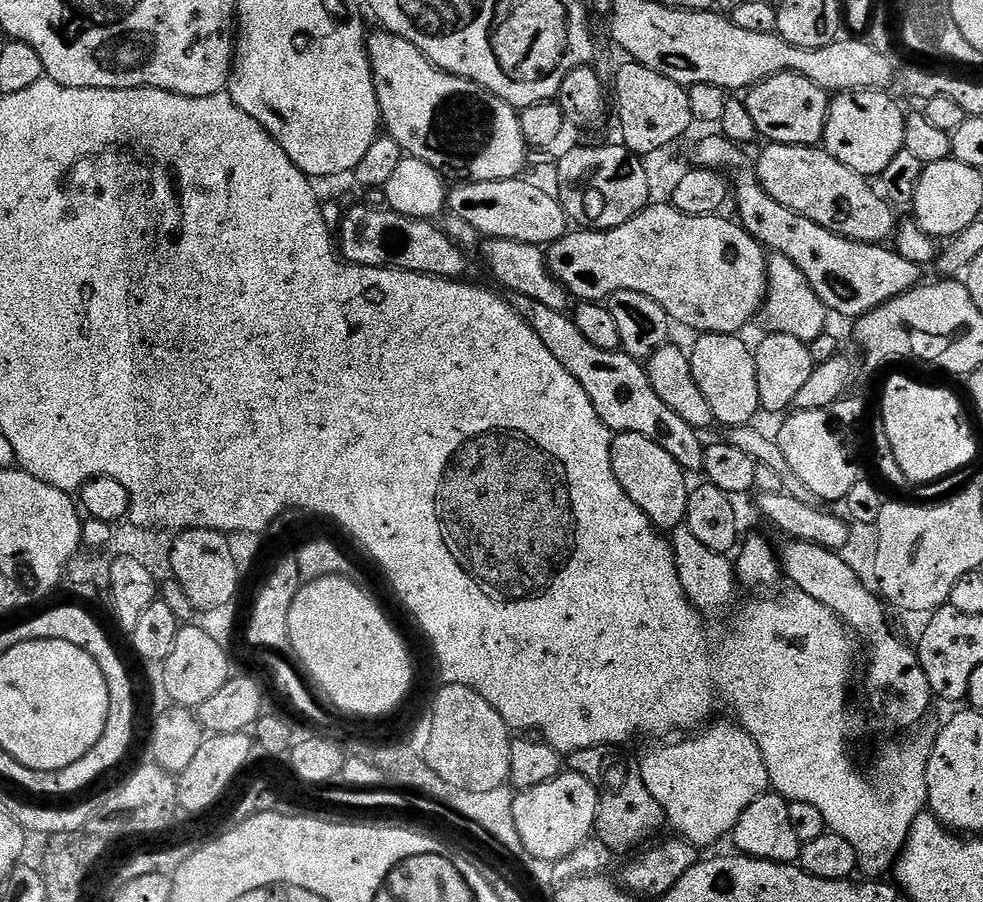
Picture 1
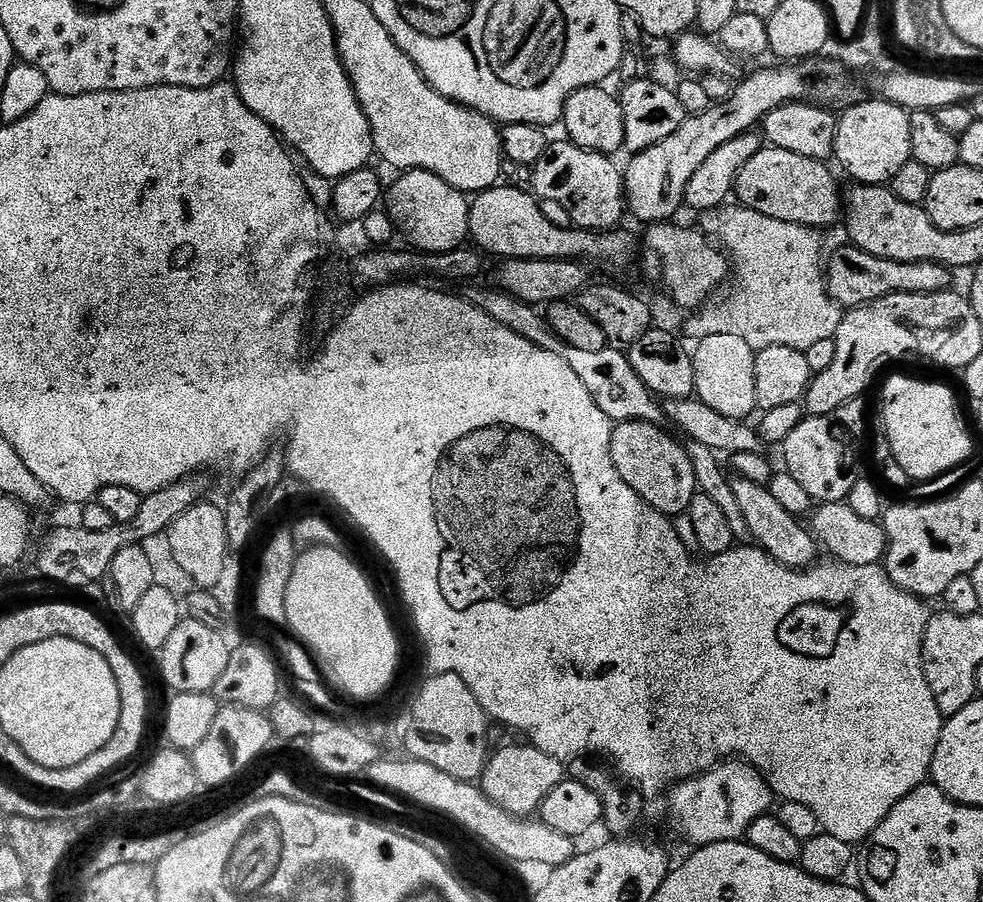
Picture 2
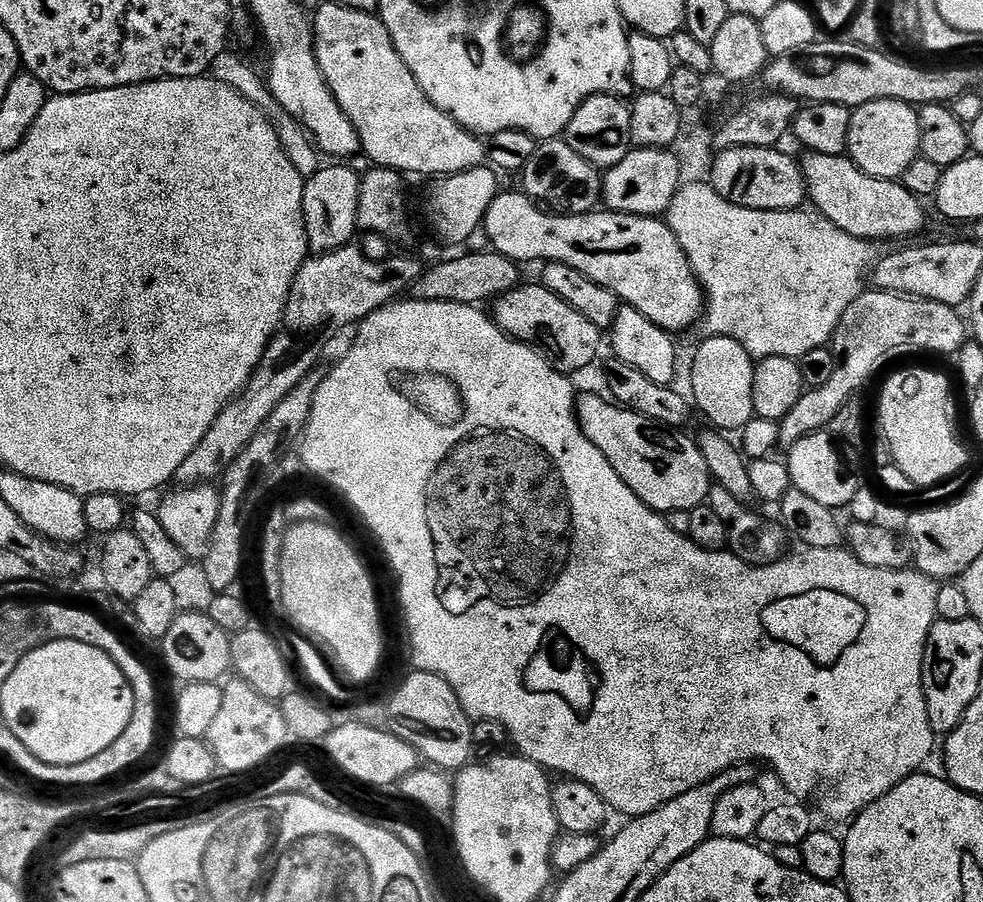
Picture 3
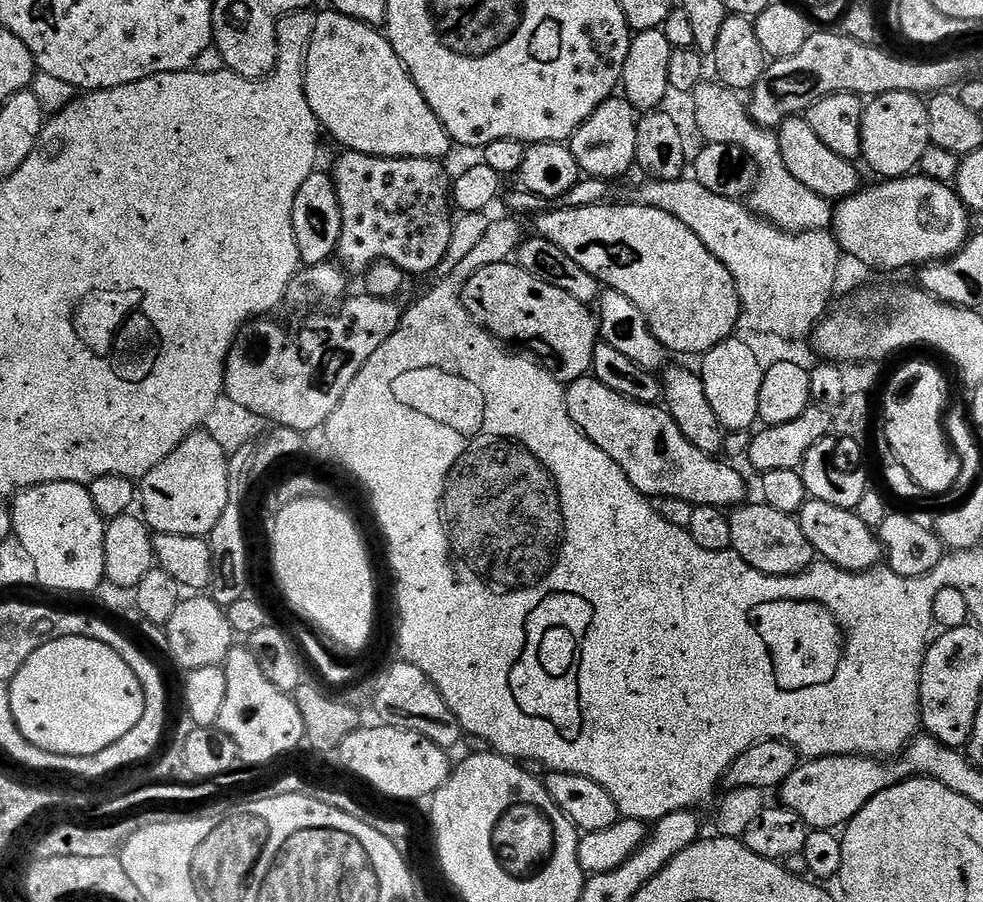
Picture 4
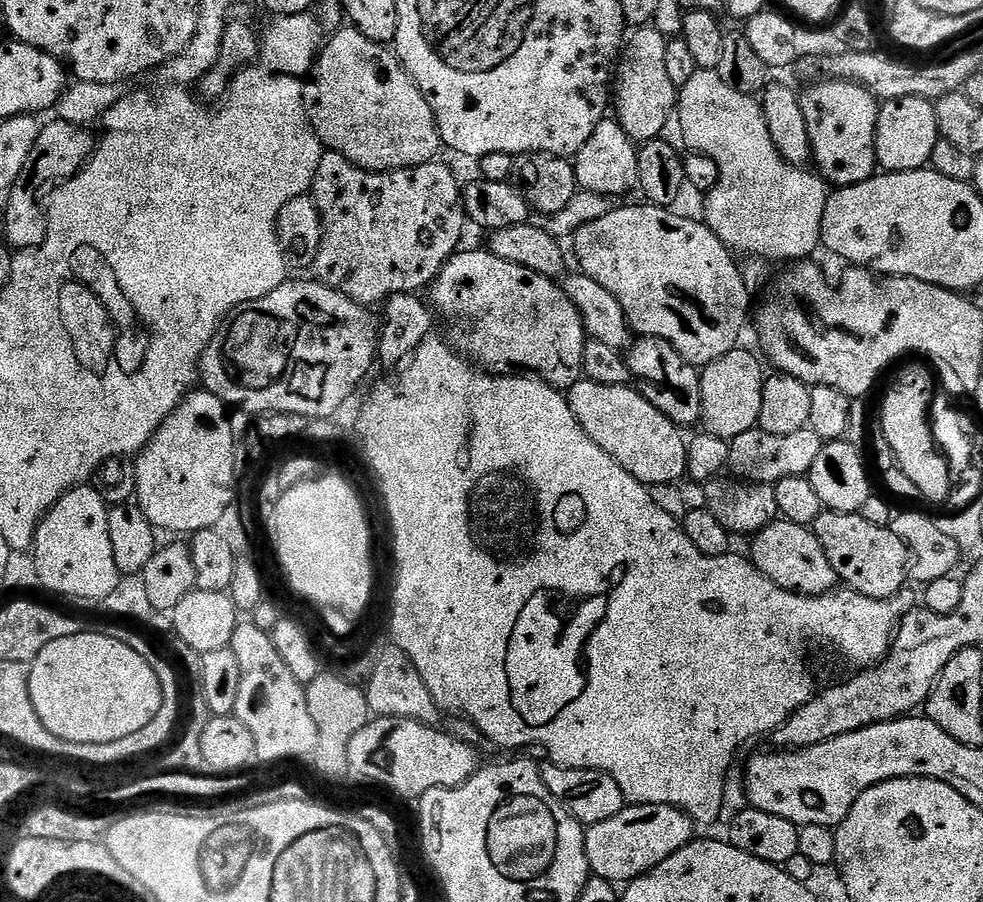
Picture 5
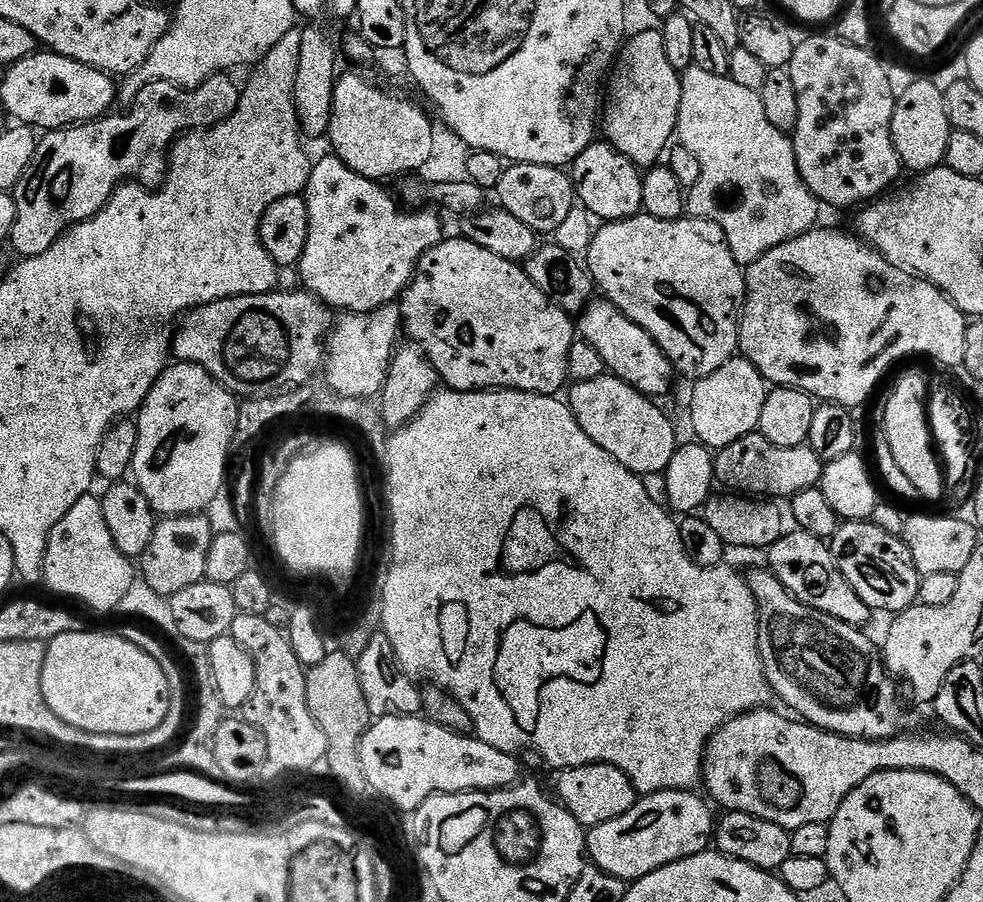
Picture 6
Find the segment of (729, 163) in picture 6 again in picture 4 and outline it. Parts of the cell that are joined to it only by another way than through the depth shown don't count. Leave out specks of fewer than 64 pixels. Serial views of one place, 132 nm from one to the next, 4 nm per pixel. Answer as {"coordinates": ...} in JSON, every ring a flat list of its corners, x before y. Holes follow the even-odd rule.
{"coordinates":[[705,82,695,89,693,96,701,139,707,143,731,144,741,148,758,167,756,185,748,197,749,209,754,214,775,225,776,228,792,234,821,232,831,227,834,211,831,201,814,194,786,170,775,133,758,127,745,103,731,89,714,82,713,84]]}

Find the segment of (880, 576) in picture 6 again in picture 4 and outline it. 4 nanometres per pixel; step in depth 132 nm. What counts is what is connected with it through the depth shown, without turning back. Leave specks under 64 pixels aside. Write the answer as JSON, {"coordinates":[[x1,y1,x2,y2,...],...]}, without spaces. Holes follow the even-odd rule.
{"coordinates":[[808,498,800,508,798,519,802,526,802,534,806,534,806,542,821,561,834,565,847,572,870,572,876,564,885,559,884,547,880,544,879,535,862,518,858,518,851,508,830,506,830,502]]}

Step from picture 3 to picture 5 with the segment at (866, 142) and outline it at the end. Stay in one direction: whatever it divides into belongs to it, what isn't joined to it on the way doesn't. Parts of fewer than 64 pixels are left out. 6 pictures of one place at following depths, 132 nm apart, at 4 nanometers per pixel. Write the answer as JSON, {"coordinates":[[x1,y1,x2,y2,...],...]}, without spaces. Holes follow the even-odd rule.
{"coordinates":[[894,98,881,103,876,131,876,163,886,172,913,172,925,167,940,139,936,106,926,98]]}

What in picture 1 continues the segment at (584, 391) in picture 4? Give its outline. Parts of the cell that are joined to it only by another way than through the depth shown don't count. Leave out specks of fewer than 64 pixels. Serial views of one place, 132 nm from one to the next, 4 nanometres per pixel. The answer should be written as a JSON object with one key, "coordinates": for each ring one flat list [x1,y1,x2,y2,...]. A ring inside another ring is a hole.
{"coordinates":[[633,432,613,435,612,469,622,490,626,490,631,500,648,515,657,530,671,530,685,523,690,484,684,481,684,469,662,450,662,446,658,446,658,442,650,442,650,438,642,438,642,434]]}

